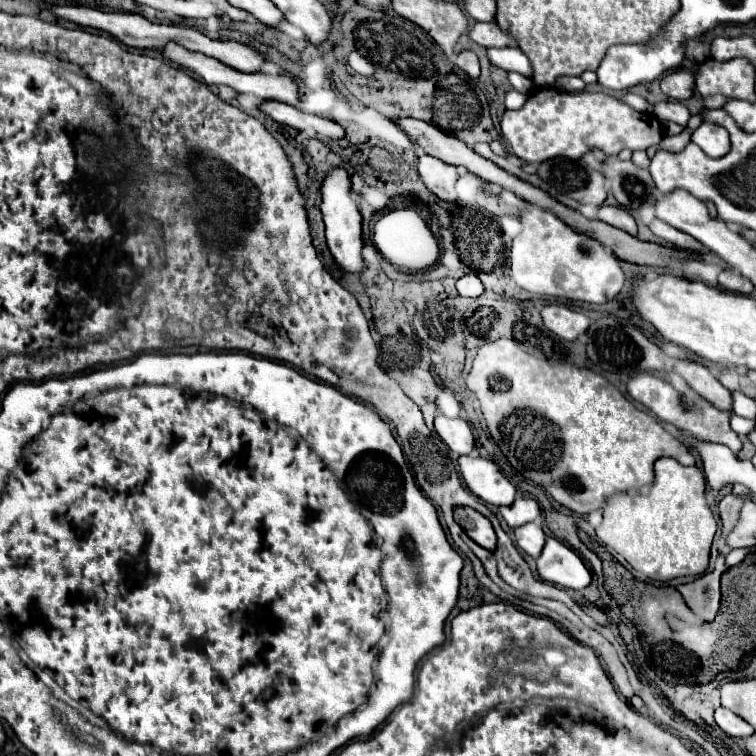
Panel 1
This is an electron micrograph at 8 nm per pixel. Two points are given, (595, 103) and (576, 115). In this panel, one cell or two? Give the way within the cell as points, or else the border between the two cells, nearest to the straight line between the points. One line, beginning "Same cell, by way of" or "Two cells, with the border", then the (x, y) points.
Same cell, by way of (586, 110)

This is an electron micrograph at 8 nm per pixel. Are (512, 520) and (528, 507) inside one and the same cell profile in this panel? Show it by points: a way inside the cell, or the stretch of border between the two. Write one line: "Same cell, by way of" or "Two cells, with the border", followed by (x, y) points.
Same cell, by way of (520, 515)

